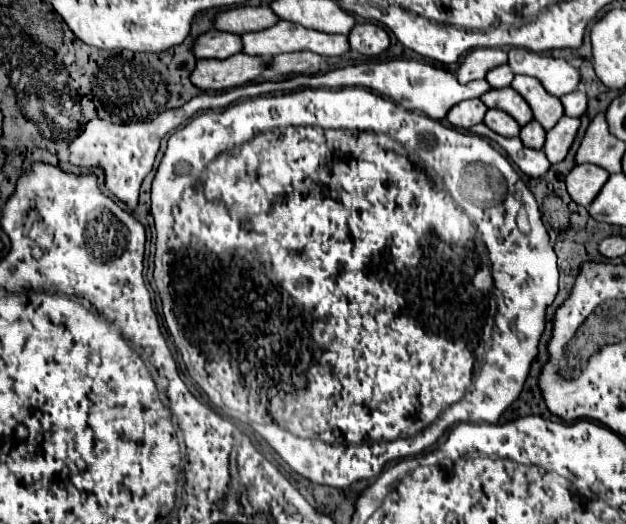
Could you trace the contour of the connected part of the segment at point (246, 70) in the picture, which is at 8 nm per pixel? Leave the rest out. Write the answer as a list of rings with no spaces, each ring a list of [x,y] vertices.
[[[237,53],[227,59],[199,59],[191,81],[203,91],[221,91],[245,85],[263,75],[267,63],[263,57]]]

